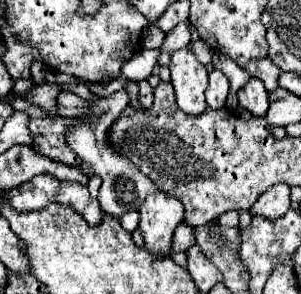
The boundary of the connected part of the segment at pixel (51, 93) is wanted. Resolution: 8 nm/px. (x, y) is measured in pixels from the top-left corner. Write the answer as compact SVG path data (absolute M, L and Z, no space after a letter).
M44 83L44 85L34 85L24 97L30 101L30 103L34 103L34 105L38 105L38 107L42 107L44 111L48 111L48 115L56 115L54 111L56 111L56 95L58 95L58 91L62 91L56 83Z

